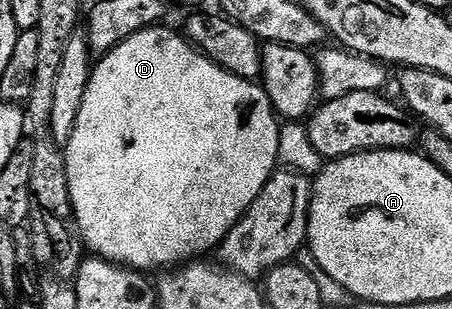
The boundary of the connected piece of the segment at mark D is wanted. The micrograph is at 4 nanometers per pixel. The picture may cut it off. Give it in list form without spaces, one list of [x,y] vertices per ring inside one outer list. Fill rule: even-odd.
[[[156,25],[138,31],[94,64],[80,115],[65,146],[71,208],[84,248],[92,256],[107,259],[116,265],[126,265],[140,273],[171,269],[206,256],[203,255],[206,251],[214,252],[222,244],[223,238],[231,232],[233,225],[237,225],[237,221],[249,209],[249,205],[257,201],[257,193],[265,189],[265,185],[275,174],[279,163],[280,126],[280,116],[276,115],[275,106],[258,82],[229,73],[204,55],[198,47],[192,47],[180,32],[178,35],[177,32],[170,31],[167,25]]]

